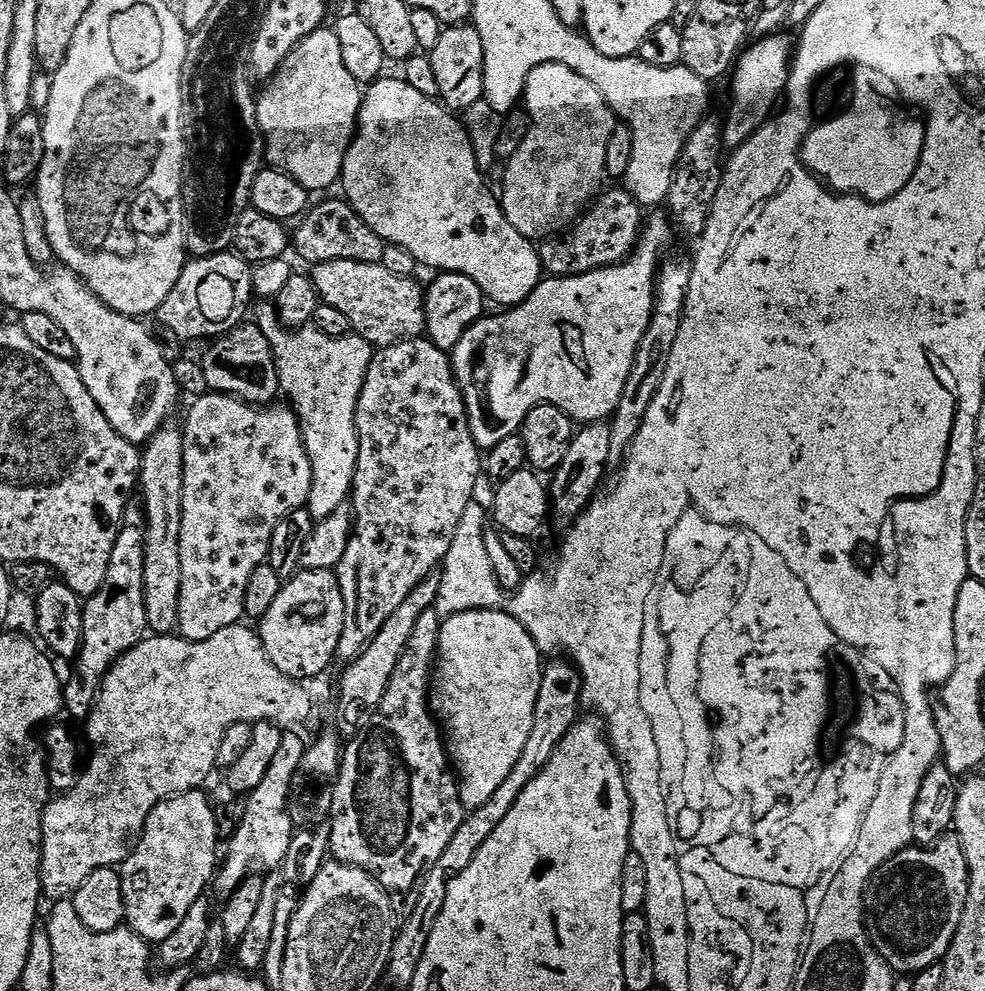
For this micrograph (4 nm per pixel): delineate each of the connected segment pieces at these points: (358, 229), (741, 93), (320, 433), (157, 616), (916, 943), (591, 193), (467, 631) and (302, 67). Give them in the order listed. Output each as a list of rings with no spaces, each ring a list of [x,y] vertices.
[[[347,199],[324,200],[321,204],[313,203],[304,212],[302,219],[294,228],[294,252],[308,263],[315,266],[322,262],[334,262],[335,260],[349,260],[350,262],[362,262],[363,264],[379,264],[384,253],[384,240],[361,216],[352,209]]]
[[[765,35],[753,48],[745,47],[730,73],[732,113],[728,116],[728,125],[725,123],[722,128],[724,143],[729,149],[735,150],[742,147],[764,125],[765,120],[773,115],[778,101],[788,87],[788,74],[794,55],[794,40],[793,37],[791,40],[788,36],[780,35]]]
[[[260,303],[254,308],[254,323],[270,342],[280,391],[292,399],[290,407],[300,420],[304,455],[310,458],[312,485],[306,507],[313,521],[330,518],[338,506],[349,503],[352,494],[360,445],[356,411],[374,348],[355,334],[328,337],[313,326],[289,330],[278,318],[275,303]]]
[[[165,426],[143,445],[140,458],[139,495],[144,495],[144,605],[148,627],[156,634],[177,631],[178,598],[182,590],[182,482],[184,481],[184,438],[179,427]]]
[[[949,834],[943,836],[936,844],[903,848],[898,854],[891,856],[891,858],[868,879],[868,889],[864,892],[864,924],[868,928],[868,937],[872,939],[873,946],[878,950],[880,957],[892,968],[893,973],[915,974],[943,961],[944,955],[948,953],[950,946],[954,942],[954,934],[958,934],[958,926],[962,922],[962,914],[966,910],[967,901],[968,863],[966,862],[966,854],[962,850],[960,837],[955,834]]]
[[[543,64],[528,75],[524,84],[522,108],[530,121],[530,127],[522,146],[518,146],[513,156],[507,157],[502,203],[510,226],[514,226],[514,230],[518,230],[518,234],[526,239],[540,242],[553,230],[571,225],[597,195],[601,187],[600,179],[604,180],[606,176],[606,148],[614,129],[614,113],[591,82],[586,82],[582,74],[574,74],[570,66],[561,64]]]
[[[475,608],[469,612],[456,612],[441,623],[438,667],[435,669],[430,685],[430,708],[434,713],[435,719],[442,725],[450,744],[450,739],[452,739],[453,745],[451,744],[450,756],[454,761],[455,771],[458,773],[460,797],[465,809],[471,810],[482,806],[486,802],[490,802],[490,798],[494,798],[494,790],[498,790],[498,786],[502,786],[502,782],[506,782],[506,777],[509,776],[510,770],[514,770],[514,766],[518,766],[518,758],[522,755],[522,750],[526,746],[526,738],[530,738],[530,726],[534,726],[534,702],[538,702],[538,690],[540,689],[543,673],[542,653],[536,647],[536,639],[506,610]]]
[[[325,26],[314,30],[314,34],[303,36],[263,88],[264,93],[256,96],[256,121],[264,135],[267,159],[277,169],[296,179],[309,193],[320,192],[335,180],[337,183],[344,170],[348,147],[358,132],[362,99],[362,85],[356,81],[354,74],[350,74],[350,70],[346,70],[346,62],[342,62],[338,34]]]

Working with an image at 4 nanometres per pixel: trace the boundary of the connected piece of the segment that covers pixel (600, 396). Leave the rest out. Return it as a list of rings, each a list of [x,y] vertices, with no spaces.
[[[667,215],[647,217],[646,227],[641,231],[640,238],[627,260],[618,264],[612,264],[608,268],[599,268],[593,272],[584,272],[581,276],[554,276],[541,279],[540,284],[521,304],[500,310],[497,316],[485,315],[462,334],[461,340],[450,352],[452,372],[456,375],[456,384],[460,387],[460,393],[464,395],[464,405],[468,411],[468,421],[474,442],[481,448],[487,450],[498,446],[502,438],[510,438],[518,432],[518,412],[516,416],[516,400],[523,406],[533,404],[553,404],[563,410],[567,416],[571,416],[576,422],[604,422],[615,412],[618,402],[622,398],[622,390],[626,390],[626,380],[630,378],[630,370],[634,366],[634,358],[638,346],[642,342],[642,334],[646,334],[646,326],[650,326],[650,318],[656,301],[656,273],[660,271],[662,257],[669,251],[672,244],[672,228],[674,224]]]

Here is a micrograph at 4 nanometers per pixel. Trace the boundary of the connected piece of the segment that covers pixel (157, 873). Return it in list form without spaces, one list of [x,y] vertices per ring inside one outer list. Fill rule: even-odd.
[[[204,790],[183,792],[154,806],[154,810],[146,818],[143,832],[139,833],[134,847],[119,869],[127,927],[137,932],[149,945],[159,946],[166,938],[170,938],[170,934],[174,934],[174,930],[178,930],[178,926],[182,926],[182,918],[190,914],[195,904],[201,903],[203,896],[200,895],[207,888],[209,891],[218,871],[216,847],[221,847],[222,839],[218,826],[215,825],[213,801],[208,801],[206,793]]]

